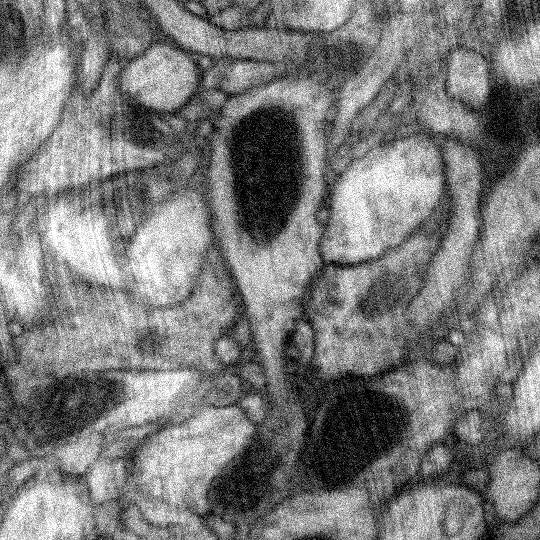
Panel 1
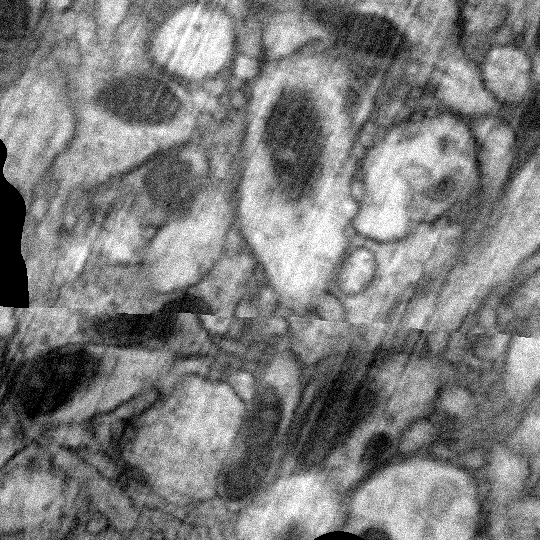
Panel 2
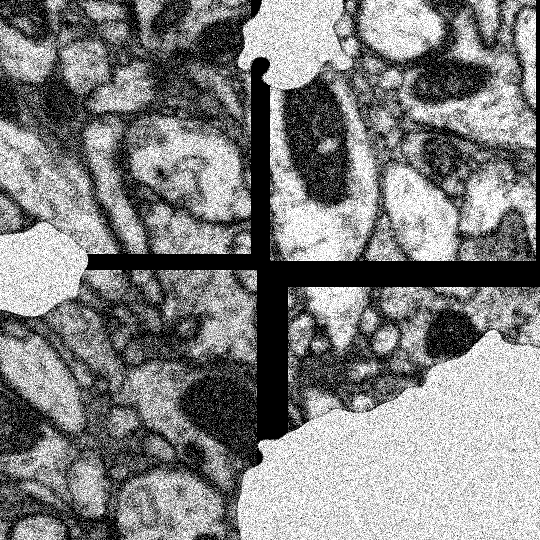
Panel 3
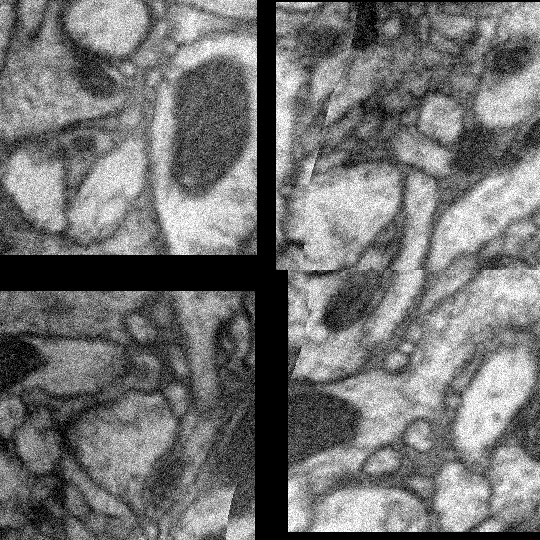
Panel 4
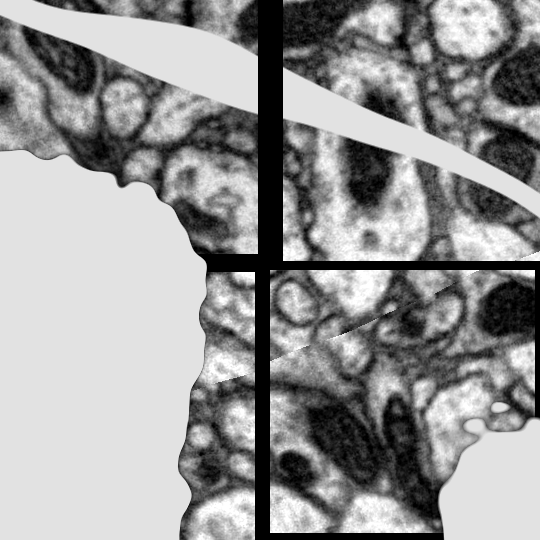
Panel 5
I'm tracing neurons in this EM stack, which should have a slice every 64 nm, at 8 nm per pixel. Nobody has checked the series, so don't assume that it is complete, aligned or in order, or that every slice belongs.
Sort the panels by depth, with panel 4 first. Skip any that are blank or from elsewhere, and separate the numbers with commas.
4, 1, 3, 2, 5

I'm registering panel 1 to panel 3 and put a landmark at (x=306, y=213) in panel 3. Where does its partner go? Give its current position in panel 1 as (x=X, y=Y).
(x=285, y=242)

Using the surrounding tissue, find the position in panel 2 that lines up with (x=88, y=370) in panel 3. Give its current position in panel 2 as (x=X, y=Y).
(x=489, y=346)

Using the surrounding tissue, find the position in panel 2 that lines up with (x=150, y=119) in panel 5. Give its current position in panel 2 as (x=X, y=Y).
(x=480, y=85)

